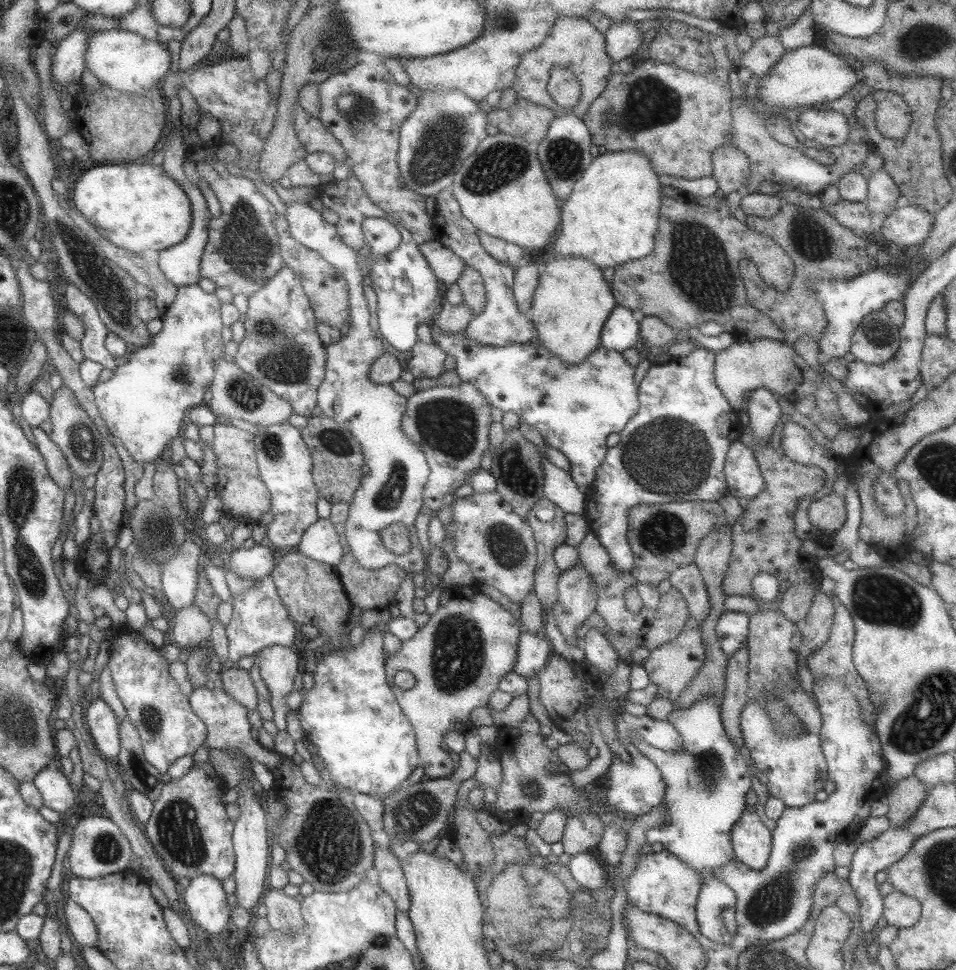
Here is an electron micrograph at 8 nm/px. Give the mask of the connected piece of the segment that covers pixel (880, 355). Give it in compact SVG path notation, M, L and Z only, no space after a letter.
M882 310L867 314L850 336L850 352L870 366L891 360L899 347L899 330Z

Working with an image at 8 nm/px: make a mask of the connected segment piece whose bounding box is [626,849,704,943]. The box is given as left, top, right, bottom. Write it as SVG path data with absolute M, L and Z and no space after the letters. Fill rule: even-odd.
M667 850L650 852L636 861L635 870L628 878L626 885L627 900L642 912L675 922L691 933L696 941L704 943L696 922L695 909L701 881L700 872L688 867L682 860L669 854Z

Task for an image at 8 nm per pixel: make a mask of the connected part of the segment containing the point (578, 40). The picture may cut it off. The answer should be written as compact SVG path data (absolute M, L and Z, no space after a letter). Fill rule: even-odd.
M559 17L541 46L530 48L520 56L511 87L517 93L517 97L552 110L555 117L567 116L570 113L581 119L589 105L605 89L607 77L613 71L615 64L611 62L610 56L607 56L603 35L585 18ZM553 65L571 69L578 78L580 99L570 110L557 106L546 91L549 70Z

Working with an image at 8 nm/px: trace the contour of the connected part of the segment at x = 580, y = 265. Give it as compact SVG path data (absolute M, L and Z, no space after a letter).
M541 257L538 284L531 298L531 324L535 326L535 337L547 352L563 360L565 364L579 364L587 354L599 347L599 338L603 324L615 307L610 284L603 278L603 271L595 267L589 259L583 257Z

